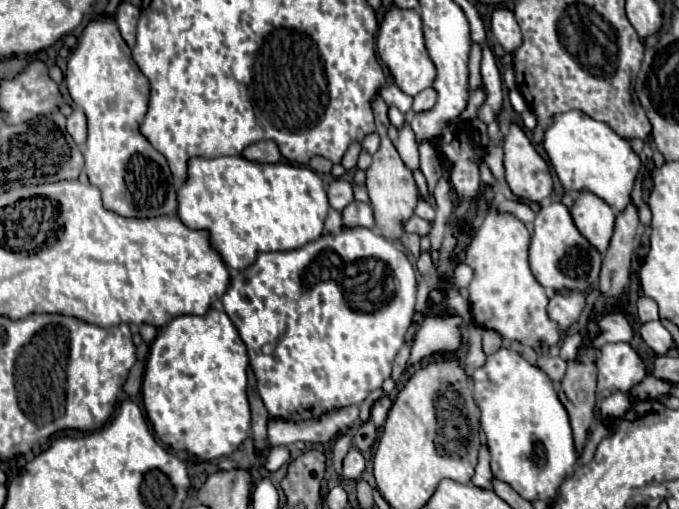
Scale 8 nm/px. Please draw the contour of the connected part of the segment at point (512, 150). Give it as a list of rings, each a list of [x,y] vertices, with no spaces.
[[[514,122],[510,124],[508,136],[504,136],[504,168],[506,168],[506,182],[518,198],[522,198],[526,202],[542,202],[544,198],[550,196],[550,192],[552,192],[550,168],[542,160],[542,156],[536,152],[536,148],[532,146],[532,142],[524,134],[524,130]]]

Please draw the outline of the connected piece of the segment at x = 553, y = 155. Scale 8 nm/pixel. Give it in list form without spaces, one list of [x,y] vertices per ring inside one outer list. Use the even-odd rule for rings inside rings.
[[[580,110],[558,114],[544,134],[544,150],[566,190],[590,190],[600,196],[618,214],[630,202],[642,160],[630,142],[618,136],[606,122],[598,122]]]

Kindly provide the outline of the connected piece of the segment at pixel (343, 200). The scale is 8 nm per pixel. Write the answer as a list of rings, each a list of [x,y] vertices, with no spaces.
[[[336,178],[328,188],[328,198],[330,198],[330,206],[336,208],[336,210],[342,210],[344,206],[348,206],[354,198],[350,182],[346,182],[342,178]]]

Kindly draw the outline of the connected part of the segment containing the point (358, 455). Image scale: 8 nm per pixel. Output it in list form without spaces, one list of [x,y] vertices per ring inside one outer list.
[[[352,446],[344,458],[344,470],[342,470],[344,478],[358,480],[362,476],[364,468],[366,468],[366,458],[362,456],[362,452],[356,446]]]

